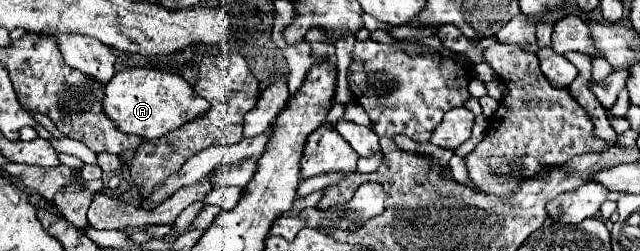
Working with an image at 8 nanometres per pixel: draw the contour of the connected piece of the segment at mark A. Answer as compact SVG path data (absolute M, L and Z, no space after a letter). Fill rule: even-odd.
M126 68L116 72L104 88L104 112L126 134L140 134L148 140L160 138L170 130L194 120L208 110L208 100L200 98L182 78L158 68Z

